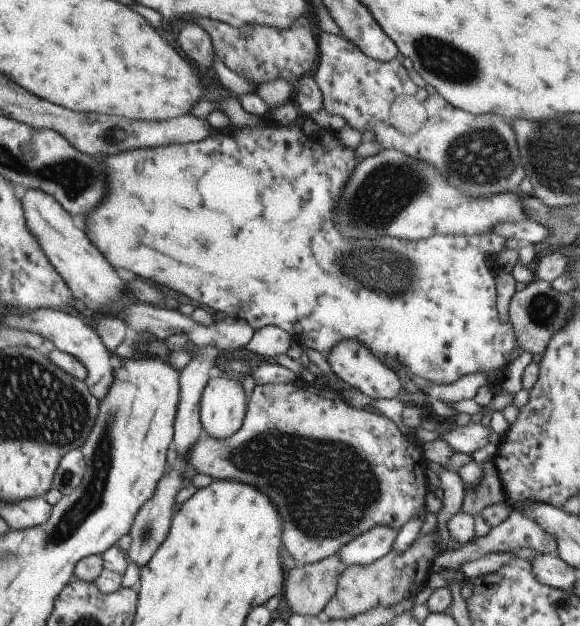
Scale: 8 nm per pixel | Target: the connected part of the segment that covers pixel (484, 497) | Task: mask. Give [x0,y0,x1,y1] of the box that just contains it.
[461,460,504,516]

